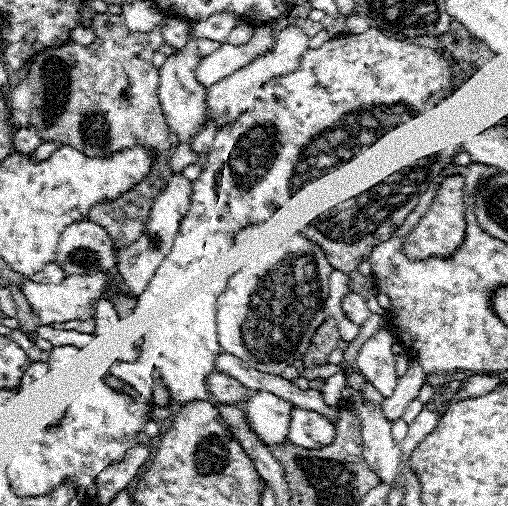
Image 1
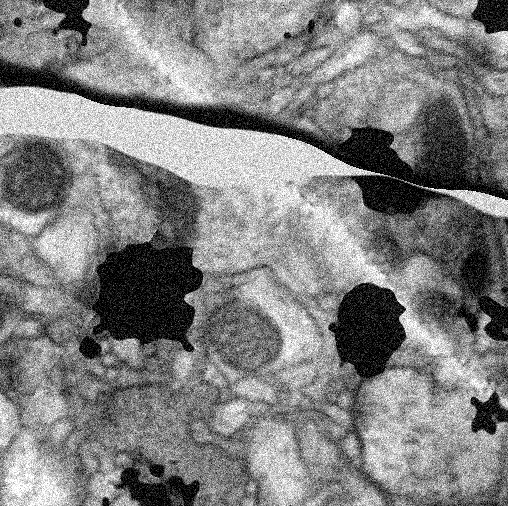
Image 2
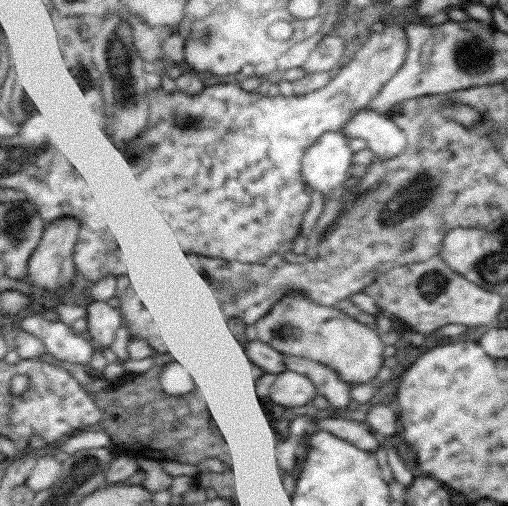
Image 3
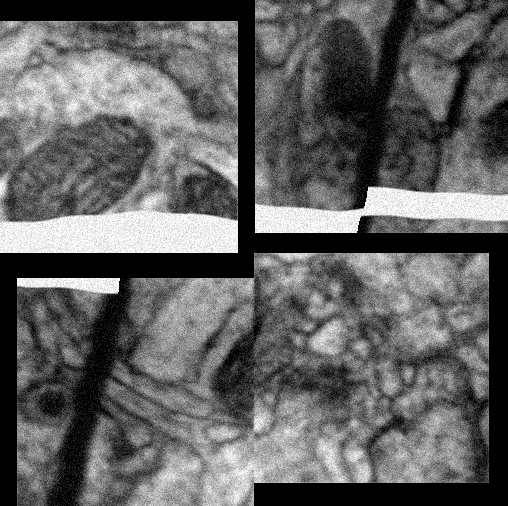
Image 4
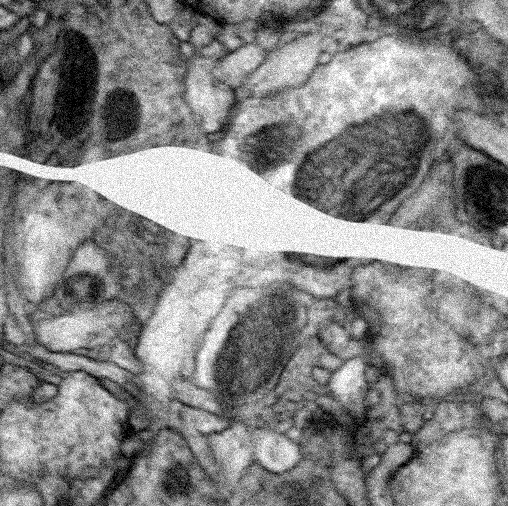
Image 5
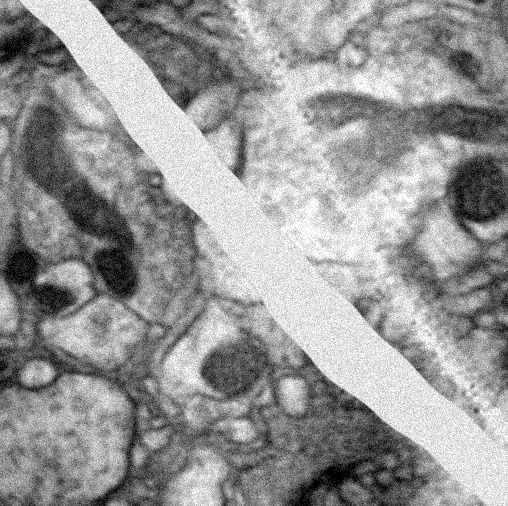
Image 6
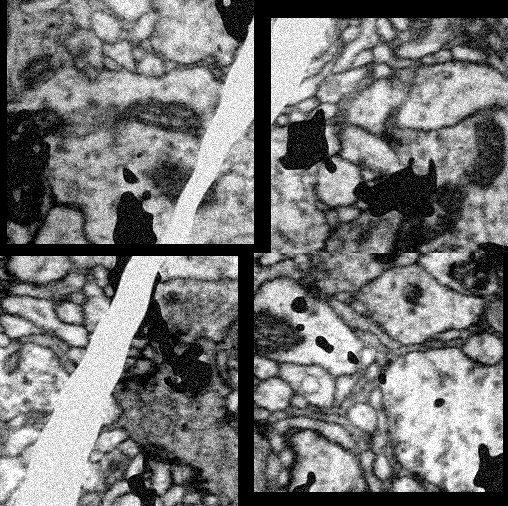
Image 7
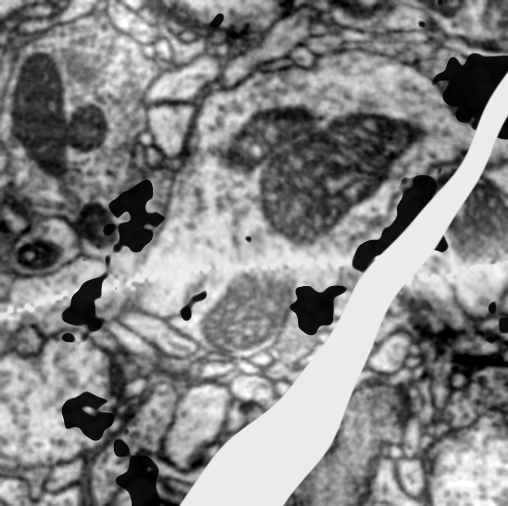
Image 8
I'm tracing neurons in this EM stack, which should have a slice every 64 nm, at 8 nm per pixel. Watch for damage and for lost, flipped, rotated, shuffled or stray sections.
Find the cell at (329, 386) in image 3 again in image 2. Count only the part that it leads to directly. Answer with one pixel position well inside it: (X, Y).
(294, 378)

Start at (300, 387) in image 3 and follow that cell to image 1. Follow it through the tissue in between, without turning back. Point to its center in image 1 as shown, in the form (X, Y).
(308, 430)

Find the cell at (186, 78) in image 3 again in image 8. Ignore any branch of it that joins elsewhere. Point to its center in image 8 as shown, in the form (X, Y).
(302, 56)

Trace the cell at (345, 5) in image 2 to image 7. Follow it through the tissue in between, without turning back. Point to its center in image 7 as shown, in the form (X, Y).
(385, 33)

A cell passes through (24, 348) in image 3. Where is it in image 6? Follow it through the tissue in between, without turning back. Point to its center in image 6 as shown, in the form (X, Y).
(460, 305)

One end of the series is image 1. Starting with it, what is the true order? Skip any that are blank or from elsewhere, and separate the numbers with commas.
1, 5, 4, 8, 2, 6, 7, 3

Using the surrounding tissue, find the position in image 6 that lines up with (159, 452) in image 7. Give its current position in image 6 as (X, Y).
(330, 474)

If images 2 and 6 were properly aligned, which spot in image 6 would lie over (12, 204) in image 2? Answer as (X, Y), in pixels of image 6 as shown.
(507, 214)

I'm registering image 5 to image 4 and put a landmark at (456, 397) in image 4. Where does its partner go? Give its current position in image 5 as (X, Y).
(475, 429)

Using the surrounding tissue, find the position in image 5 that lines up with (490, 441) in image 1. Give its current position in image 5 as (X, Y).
(464, 476)

